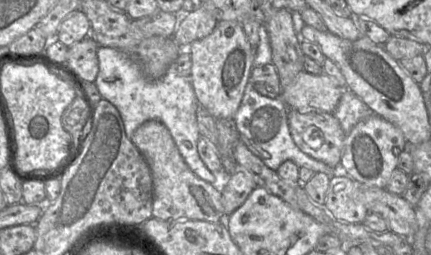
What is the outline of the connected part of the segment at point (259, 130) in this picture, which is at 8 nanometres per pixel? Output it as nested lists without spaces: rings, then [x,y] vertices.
[[[251,80],[248,81],[241,104],[234,115],[240,134],[240,140],[255,156],[260,158],[270,169],[276,171],[279,166],[290,160],[299,168],[311,169],[314,173],[322,172],[333,176],[333,168],[303,153],[294,143],[288,126],[289,108],[281,98],[269,98],[257,92]]]

